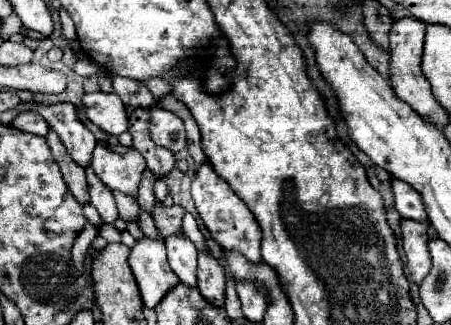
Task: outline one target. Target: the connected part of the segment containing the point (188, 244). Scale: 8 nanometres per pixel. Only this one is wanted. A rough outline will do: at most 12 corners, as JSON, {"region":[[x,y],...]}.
{"region":[[185,233],[165,239],[181,283],[197,285],[197,247]]}

